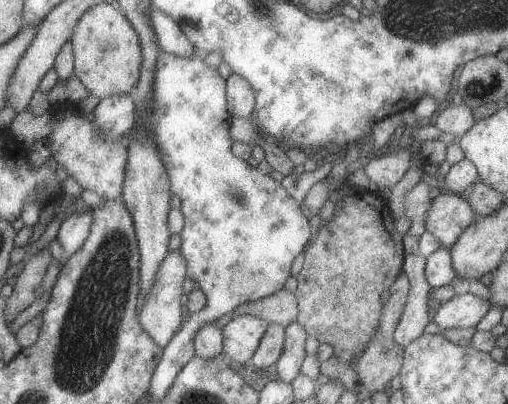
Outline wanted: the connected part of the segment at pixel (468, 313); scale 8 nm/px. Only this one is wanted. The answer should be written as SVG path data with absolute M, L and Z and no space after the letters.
M471 292L456 294L451 300L438 304L433 321L442 331L452 328L476 328L491 306L491 302Z

